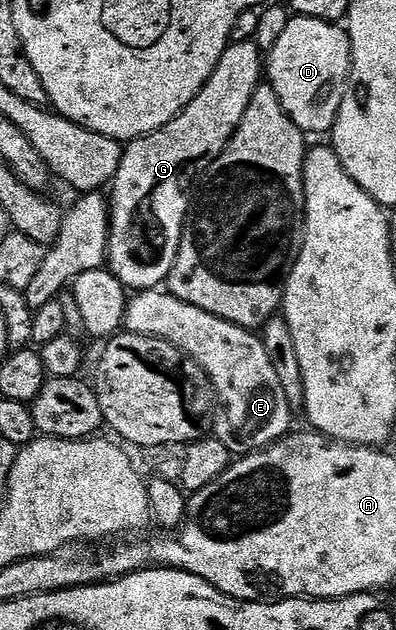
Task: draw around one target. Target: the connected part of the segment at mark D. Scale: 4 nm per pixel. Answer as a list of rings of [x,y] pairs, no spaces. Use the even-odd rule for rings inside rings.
[[[293,16],[278,43],[266,53],[266,81],[274,87],[282,107],[305,134],[331,130],[352,71],[352,41],[339,24]]]

